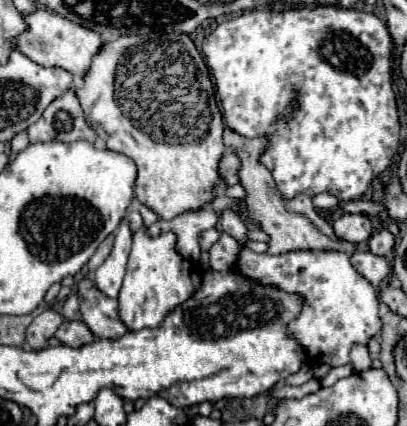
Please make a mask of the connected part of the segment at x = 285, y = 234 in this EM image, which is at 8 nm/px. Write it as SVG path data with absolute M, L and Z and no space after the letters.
M227 127L223 133L223 139L225 139L225 145L231 145L231 149L239 155L239 159L243 163L241 185L247 189L245 205L247 205L249 217L253 217L261 225L261 229L271 237L271 241L269 241L271 255L289 253L289 251L343 251L347 255L351 255L359 249L359 245L337 239L333 235L333 227L323 217L319 217L319 213L315 211L315 207L311 203L311 197L297 195L297 199L291 199L291 201L281 199L281 195L275 189L269 169L259 161L263 151L269 145L269 135L259 135L259 137L247 139Z

